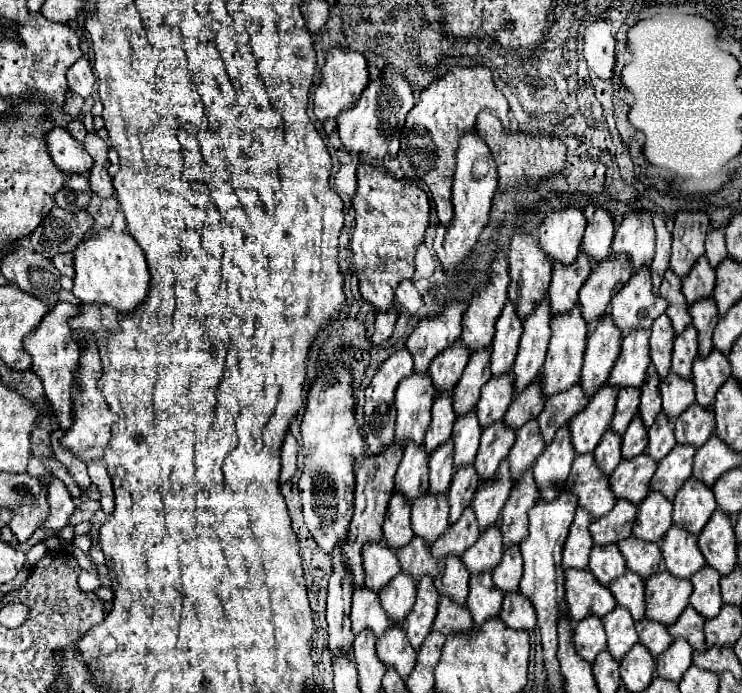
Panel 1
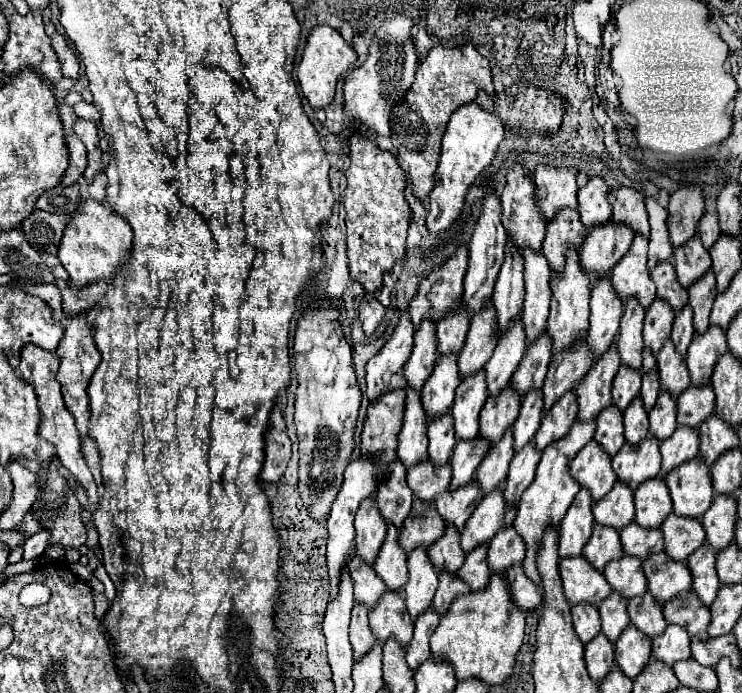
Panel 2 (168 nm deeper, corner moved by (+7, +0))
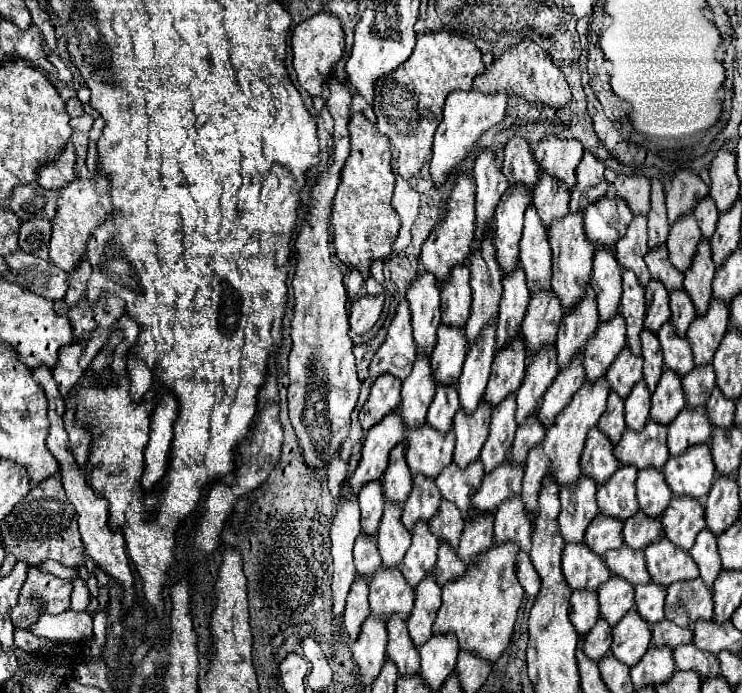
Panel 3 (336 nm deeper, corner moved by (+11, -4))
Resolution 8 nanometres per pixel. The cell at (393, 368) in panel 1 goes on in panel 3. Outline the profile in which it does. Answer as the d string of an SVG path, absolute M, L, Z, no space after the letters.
M401 301L397 305L397 313L391 321L385 341L381 343L381 347L371 359L371 365L369 365L371 379L377 379L379 375L385 375L385 373L405 379L413 367L415 355L417 355L417 347L413 339L409 303Z

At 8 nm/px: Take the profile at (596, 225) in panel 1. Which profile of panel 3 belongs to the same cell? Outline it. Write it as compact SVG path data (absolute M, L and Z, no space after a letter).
M585 151L581 163L579 163L577 169L575 169L577 185L575 185L573 191L571 191L571 211L585 211L585 207L587 207L589 203L601 199L601 197L607 193L607 181L605 181L603 171L605 171L605 165L603 165L591 151Z

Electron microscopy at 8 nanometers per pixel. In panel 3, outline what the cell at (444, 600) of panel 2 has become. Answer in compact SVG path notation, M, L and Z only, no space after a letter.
M441 543L439 547L439 555L437 555L437 563L435 563L435 577L437 583L443 585L459 575L463 575L465 571L465 563L463 559L457 555L457 551L449 545L449 543Z

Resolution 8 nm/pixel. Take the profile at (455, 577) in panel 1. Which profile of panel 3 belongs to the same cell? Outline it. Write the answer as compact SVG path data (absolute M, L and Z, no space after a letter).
M443 499L437 515L429 521L429 527L431 527L433 535L437 535L441 541L449 541L449 543L453 543L453 547L457 547L461 527L463 527L463 517L451 501Z

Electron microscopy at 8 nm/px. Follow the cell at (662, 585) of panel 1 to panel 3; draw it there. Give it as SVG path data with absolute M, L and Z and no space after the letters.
M667 537L651 543L645 549L647 569L655 583L675 583L675 581L689 581L699 577L699 567L691 559L691 555L679 547L675 547Z

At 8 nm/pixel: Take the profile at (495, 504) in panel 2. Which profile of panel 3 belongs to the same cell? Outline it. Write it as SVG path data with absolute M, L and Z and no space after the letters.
M505 459L501 465L497 465L495 471L483 477L481 489L473 497L473 509L477 513L495 511L499 503L511 499L513 495L519 495L521 479L523 479L523 467Z

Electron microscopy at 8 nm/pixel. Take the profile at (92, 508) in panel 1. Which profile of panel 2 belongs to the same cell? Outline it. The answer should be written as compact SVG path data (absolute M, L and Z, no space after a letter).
M53 459L49 465L47 465L47 485L43 487L43 493L41 493L41 499L37 499L37 503L33 505L33 511L35 511L35 517L39 519L39 523L51 531L51 539L49 543L59 543L63 545L63 549L67 547L81 547L87 539L87 531L85 531L85 525L81 521L81 505L75 497L75 493L69 489L67 481L59 475L59 461Z

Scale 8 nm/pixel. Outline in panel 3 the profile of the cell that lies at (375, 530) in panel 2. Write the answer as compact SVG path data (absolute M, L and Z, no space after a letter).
M381 479L365 483L359 491L359 505L361 505L361 531L365 535L375 535L381 515L383 515L383 503L385 503L385 493Z

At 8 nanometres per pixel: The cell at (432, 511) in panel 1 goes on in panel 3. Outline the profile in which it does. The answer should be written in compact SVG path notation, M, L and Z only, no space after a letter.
M423 423L421 427L411 429L407 439L407 463L413 475L423 473L427 477L435 477L441 473L441 467L447 467L453 461L453 429L439 433L437 429L429 427L429 423Z

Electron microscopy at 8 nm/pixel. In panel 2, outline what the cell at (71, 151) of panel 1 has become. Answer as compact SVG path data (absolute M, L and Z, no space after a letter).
M77 135L69 137L69 167L63 175L61 185L73 185L79 181L79 177L83 175L87 167L87 151L85 145L81 143L81 139L77 139Z

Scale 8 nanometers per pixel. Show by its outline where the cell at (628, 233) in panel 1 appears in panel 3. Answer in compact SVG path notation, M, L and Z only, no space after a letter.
M619 173L613 181L615 191L621 199L625 199L635 215L647 215L649 213L649 179L641 175L623 175Z

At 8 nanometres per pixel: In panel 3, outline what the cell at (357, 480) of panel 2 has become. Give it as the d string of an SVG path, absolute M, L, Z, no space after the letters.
M399 409L391 415L385 415L381 423L377 423L371 431L367 431L365 445L361 451L361 463L357 471L351 475L349 485L341 489L343 497L349 497L351 493L359 493L359 489L373 479L379 479L387 467L389 451L401 443L405 437L405 423L399 415Z

